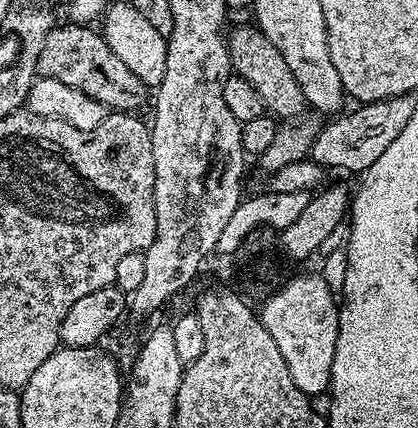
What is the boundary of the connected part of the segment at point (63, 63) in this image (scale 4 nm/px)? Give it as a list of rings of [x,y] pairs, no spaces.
[[[89,24],[54,25],[53,30],[43,40],[43,50],[39,52],[37,72],[40,77],[60,80],[63,84],[71,84],[71,88],[79,88],[91,100],[99,100],[113,112],[137,112],[145,102],[147,88],[115,52],[105,43],[100,33],[93,31]]]

